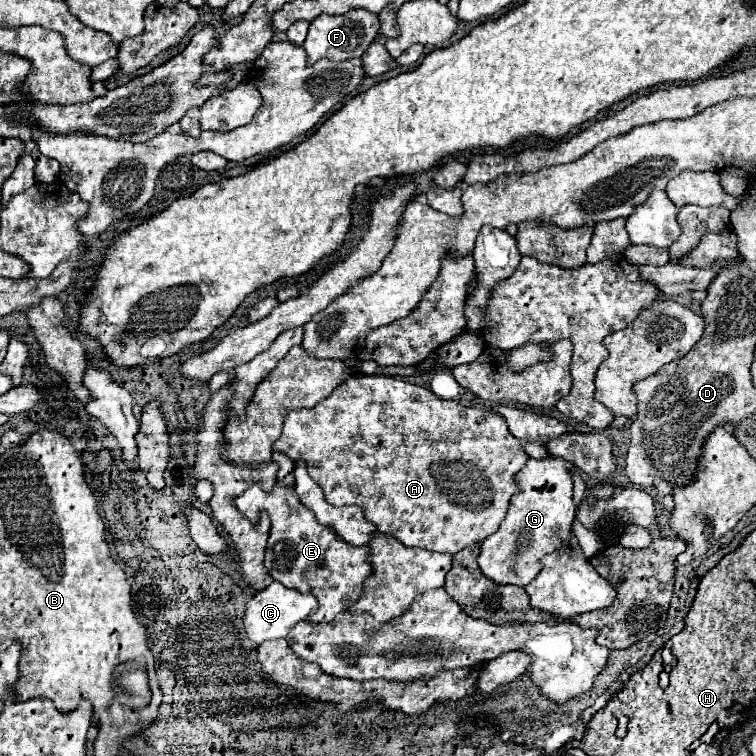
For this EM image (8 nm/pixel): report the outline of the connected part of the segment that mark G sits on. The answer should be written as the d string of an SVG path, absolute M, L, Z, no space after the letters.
M531 458L521 472L517 474L517 484L521 490L513 494L509 502L509 510L505 520L501 522L499 530L491 534L483 544L481 544L481 554L479 554L479 568L481 572L491 578L497 584L515 584L515 586L527 586L539 572L541 572L541 558L545 554L555 552L565 540L571 536L571 522L575 518L575 504L573 504L573 480L571 474L565 466L567 462L563 458L547 458L547 460L535 460Z

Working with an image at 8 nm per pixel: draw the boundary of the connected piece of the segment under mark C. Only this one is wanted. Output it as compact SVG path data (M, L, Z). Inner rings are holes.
M271 582L265 590L257 592L245 608L245 616L243 616L243 624L245 624L245 632L247 638L255 644L261 644L265 640L277 640L277 638L287 638L289 628L293 628L293 624L305 620L305 616L309 616L313 610L317 608L317 600L311 594L301 594L297 590L285 588L279 582Z

